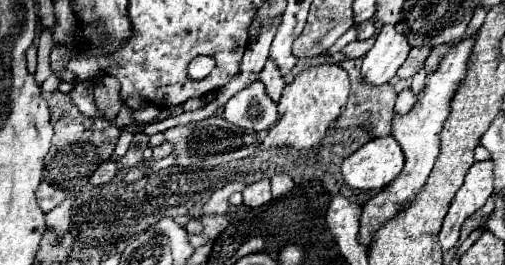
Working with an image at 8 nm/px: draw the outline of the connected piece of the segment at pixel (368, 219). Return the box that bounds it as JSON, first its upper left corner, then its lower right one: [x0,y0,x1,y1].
[360,33,476,245]

